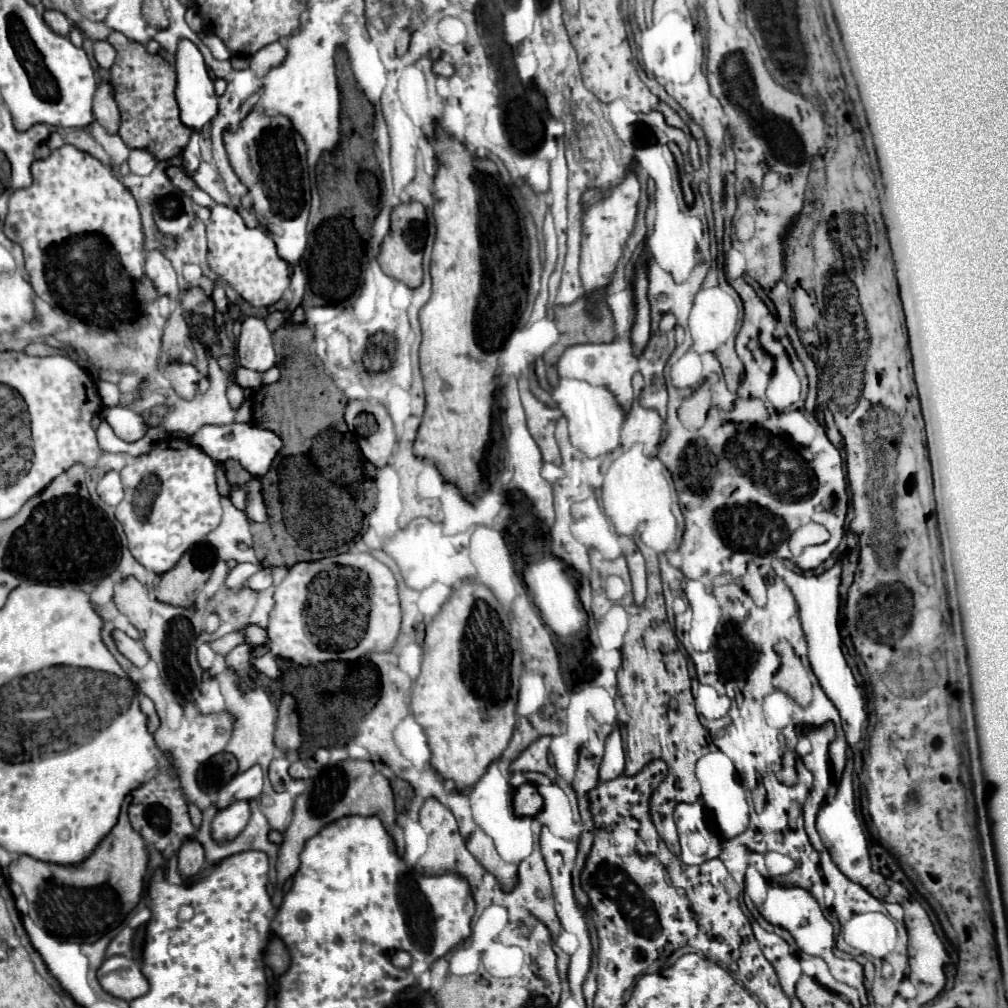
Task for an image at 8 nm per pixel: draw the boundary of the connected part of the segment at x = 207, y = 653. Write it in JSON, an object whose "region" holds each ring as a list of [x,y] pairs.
{"region":[[[206,642],[198,646],[198,662],[204,670],[210,670],[214,664],[214,650]]]}

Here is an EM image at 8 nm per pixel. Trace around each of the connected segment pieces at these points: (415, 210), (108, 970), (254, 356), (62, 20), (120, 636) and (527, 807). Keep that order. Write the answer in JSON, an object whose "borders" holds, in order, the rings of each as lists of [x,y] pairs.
{"borders":[[[[406,202],[392,210],[390,216],[390,234],[384,238],[378,262],[384,274],[404,282],[410,288],[422,284],[422,248],[424,248],[424,206],[420,202]]],[[[110,956],[98,968],[100,986],[122,1000],[134,1000],[148,992],[148,980],[140,972],[140,966],[126,956]]],[[[250,316],[242,322],[238,336],[238,354],[242,366],[248,370],[266,372],[276,364],[272,334],[262,318]]],[[[44,10],[44,22],[46,22],[56,34],[62,34],[62,36],[68,36],[68,32],[70,32],[70,28],[72,28],[70,20],[68,20],[62,12],[58,12],[58,10]]],[[[114,630],[114,640],[118,650],[134,664],[134,666],[146,666],[146,662],[150,660],[146,648],[142,646],[140,640],[132,640],[130,636],[126,636],[122,630]]],[[[522,784],[514,792],[514,812],[518,816],[536,816],[542,810],[542,796],[534,784]]]]}

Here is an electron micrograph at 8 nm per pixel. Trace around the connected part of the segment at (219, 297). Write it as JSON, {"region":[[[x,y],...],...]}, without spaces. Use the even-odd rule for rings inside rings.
{"region":[[[220,278],[216,280],[212,298],[214,298],[216,310],[220,310],[220,312],[226,312],[226,310],[228,310],[228,300],[226,300],[226,294],[224,294],[224,280],[220,280]]]}

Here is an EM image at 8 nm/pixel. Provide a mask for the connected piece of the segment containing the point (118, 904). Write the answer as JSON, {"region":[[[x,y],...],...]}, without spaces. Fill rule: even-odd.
{"region":[[[130,796],[122,804],[120,818],[98,848],[80,864],[52,864],[32,856],[18,856],[8,866],[8,884],[21,916],[30,916],[50,936],[64,942],[96,942],[112,928],[120,926],[138,904],[146,874],[146,842],[128,820]],[[94,902],[94,912],[92,912]]]}

